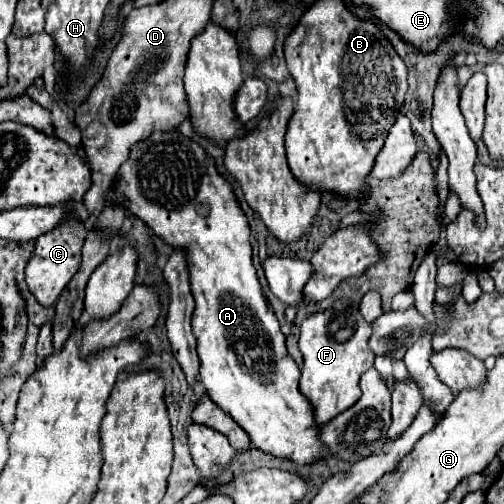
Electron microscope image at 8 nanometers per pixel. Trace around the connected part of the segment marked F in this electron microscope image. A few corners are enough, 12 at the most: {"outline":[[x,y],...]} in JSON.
{"outline":[[338,297],[300,325],[322,427],[360,399],[370,323]]}

